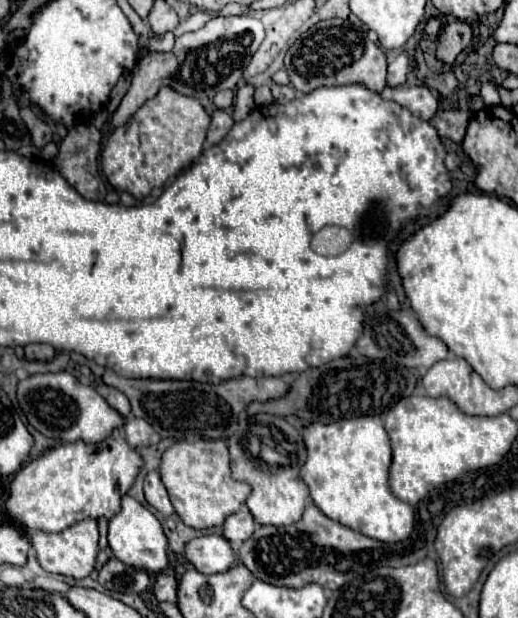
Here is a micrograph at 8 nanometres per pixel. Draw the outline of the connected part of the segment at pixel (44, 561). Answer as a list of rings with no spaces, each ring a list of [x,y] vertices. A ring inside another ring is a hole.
[[[86,518],[82,522],[76,522],[74,526],[50,534],[50,532],[30,532],[32,534],[32,546],[38,554],[38,562],[46,572],[54,572],[54,574],[62,574],[62,576],[70,576],[74,580],[82,580],[86,578],[92,570],[94,570],[94,562],[98,556],[98,530],[96,530],[96,520],[94,518]]]

